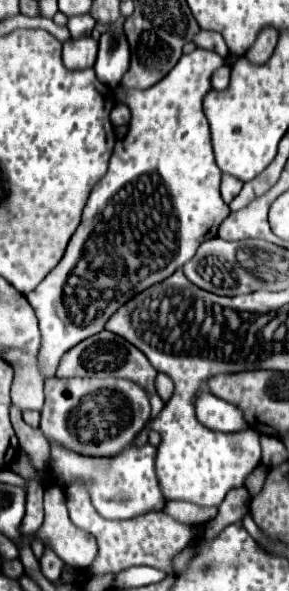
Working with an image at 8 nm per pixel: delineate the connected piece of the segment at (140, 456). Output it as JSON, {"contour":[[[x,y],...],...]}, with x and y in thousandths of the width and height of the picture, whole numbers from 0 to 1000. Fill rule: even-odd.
{"contour":[[[180,753],[173,790],[187,794],[194,804],[228,810],[235,817],[284,814],[311,831],[318,854],[353,875],[457,878],[519,865],[561,865],[574,854],[567,834],[554,831],[554,817],[540,807],[533,780],[540,780],[540,756],[526,753],[498,753],[498,756],[443,753],[415,770],[381,777],[291,773],[291,770],[228,763],[208,753]]]}

